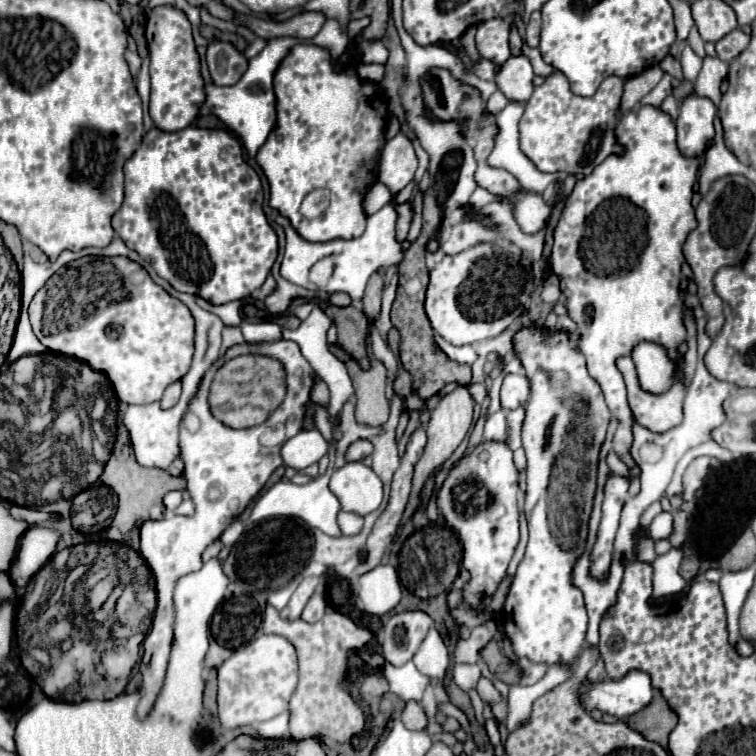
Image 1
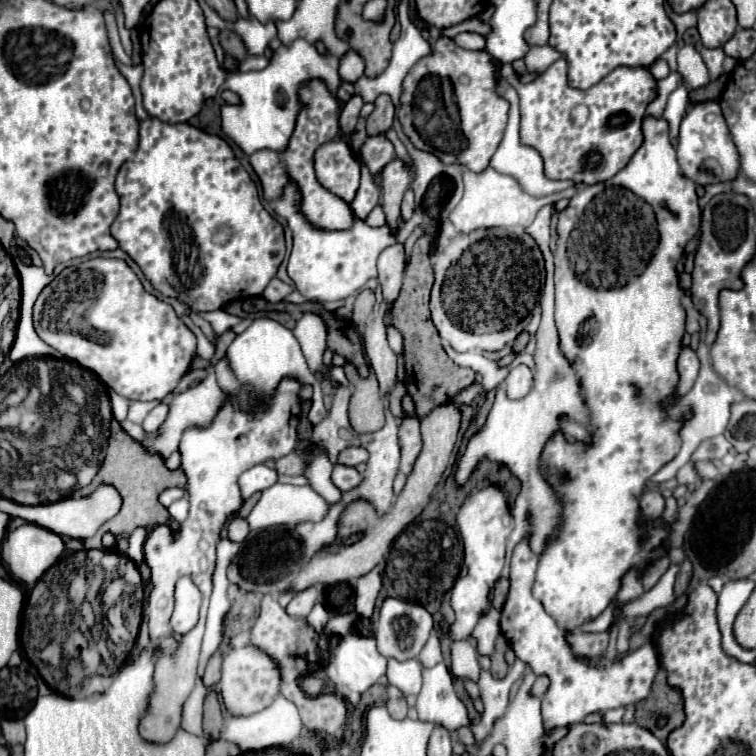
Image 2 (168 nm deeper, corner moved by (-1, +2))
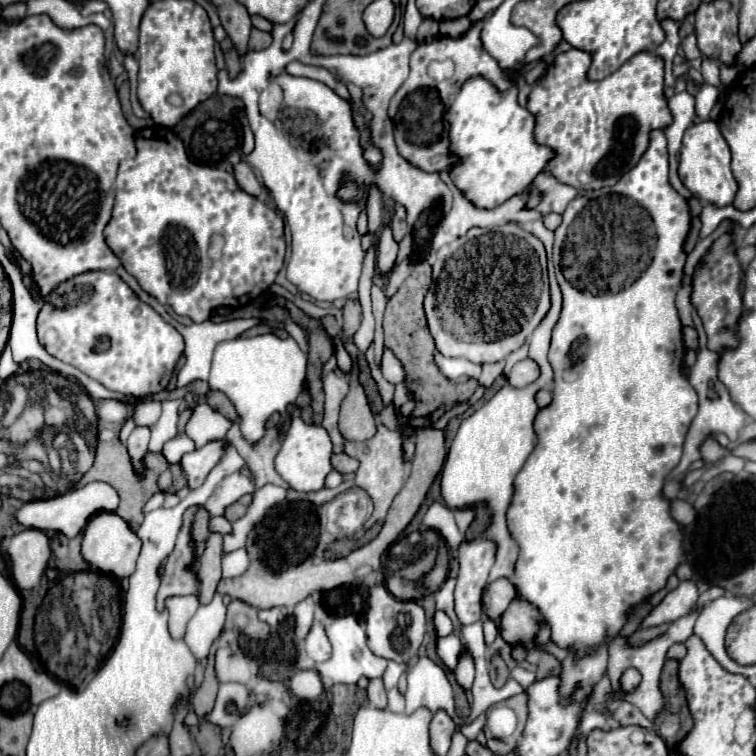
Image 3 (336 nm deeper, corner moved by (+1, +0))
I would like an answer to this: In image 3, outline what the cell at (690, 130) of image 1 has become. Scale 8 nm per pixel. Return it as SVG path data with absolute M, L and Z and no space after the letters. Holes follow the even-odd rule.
M699 121L693 123L683 137L681 155L679 155L679 177L683 185L699 195L703 201L715 203L715 205L729 205L735 199L737 193L737 181L731 173L731 149L725 141L725 137L719 131L717 121Z

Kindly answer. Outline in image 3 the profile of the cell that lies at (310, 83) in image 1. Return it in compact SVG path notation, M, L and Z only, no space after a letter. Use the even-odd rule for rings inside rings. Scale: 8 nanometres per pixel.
M241 161L241 163L235 165L235 177L237 177L237 183L241 185L241 189L245 189L249 195L253 195L253 197L261 195L263 185L259 183L257 175L253 173L253 169L245 161Z

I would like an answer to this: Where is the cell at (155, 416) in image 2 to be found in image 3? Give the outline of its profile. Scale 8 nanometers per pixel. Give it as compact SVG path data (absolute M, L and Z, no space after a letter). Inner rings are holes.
M135 427L133 433L129 435L127 439L127 449L129 449L129 455L131 455L131 461L137 469L137 473L143 471L143 465L141 465L141 459L143 455L147 453L147 443L149 443L149 433L151 429L149 427Z

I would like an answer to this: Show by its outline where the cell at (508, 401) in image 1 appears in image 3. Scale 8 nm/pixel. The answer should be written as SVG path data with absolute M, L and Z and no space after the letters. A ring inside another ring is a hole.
M523 359L523 361L515 363L513 369L511 369L511 373L507 375L509 385L515 387L515 389L523 389L523 387L531 385L537 377L539 377L539 367L531 359Z

